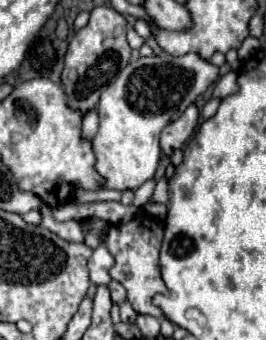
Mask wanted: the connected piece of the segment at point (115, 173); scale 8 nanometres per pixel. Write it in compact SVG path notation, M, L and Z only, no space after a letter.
M168 53L164 55L154 55L154 57L140 57L138 61L128 63L118 79L106 87L106 91L100 97L98 103L98 119L100 127L98 133L92 141L92 151L96 155L96 171L102 177L102 189L116 189L116 191L126 191L126 189L138 189L142 183L150 181L156 173L158 161L160 161L160 133L162 129L180 117L184 109L206 91L208 85L212 85L218 79L220 69L208 61L204 61L196 53L188 53L182 57L172 57Z

